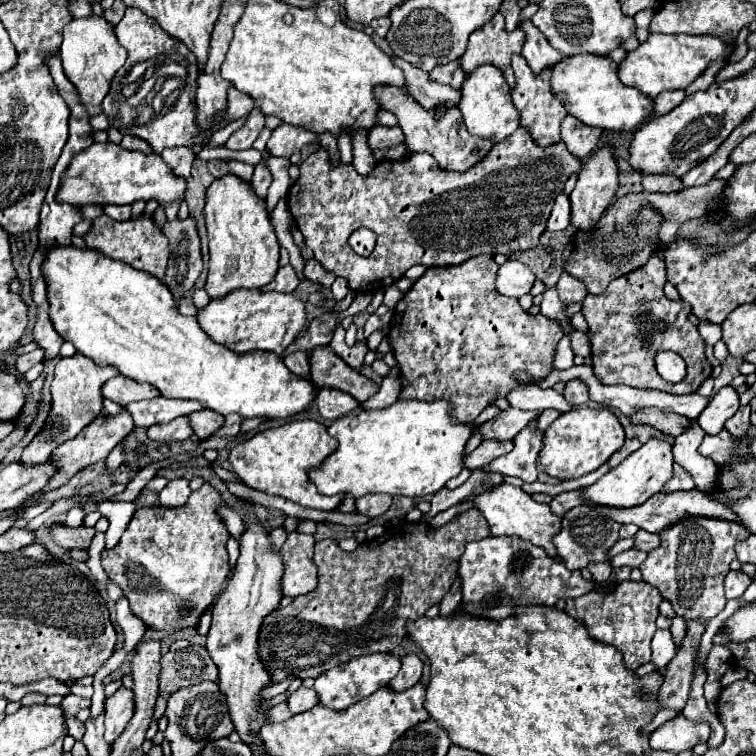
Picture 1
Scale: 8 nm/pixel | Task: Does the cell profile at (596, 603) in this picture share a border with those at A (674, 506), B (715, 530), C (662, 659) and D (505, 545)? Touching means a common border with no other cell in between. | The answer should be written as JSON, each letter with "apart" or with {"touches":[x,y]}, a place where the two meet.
{"A":"apart","B":{"touches":[655,588]},"C":{"touches":[650,644]},"D":{"touches":[579,596]}}

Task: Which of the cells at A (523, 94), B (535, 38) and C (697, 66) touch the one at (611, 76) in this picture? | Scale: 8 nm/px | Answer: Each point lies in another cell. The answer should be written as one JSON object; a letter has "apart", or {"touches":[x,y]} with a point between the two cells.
{"A":{"touches":[554,94]},"B":{"touches":[556,62]},"C":{"touches":[631,85]}}

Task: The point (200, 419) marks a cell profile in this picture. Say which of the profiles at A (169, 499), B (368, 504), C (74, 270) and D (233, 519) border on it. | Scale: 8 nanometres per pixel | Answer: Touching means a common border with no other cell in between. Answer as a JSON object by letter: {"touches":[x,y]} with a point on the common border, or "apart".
{"A":"apart","B":"apart","C":{"touches":[215,411]},"D":"apart"}

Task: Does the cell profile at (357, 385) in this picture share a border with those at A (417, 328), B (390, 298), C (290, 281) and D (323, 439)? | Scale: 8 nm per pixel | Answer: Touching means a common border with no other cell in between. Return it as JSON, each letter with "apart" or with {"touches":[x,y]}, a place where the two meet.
{"A":"apart","B":"apart","C":"apart","D":"apart"}

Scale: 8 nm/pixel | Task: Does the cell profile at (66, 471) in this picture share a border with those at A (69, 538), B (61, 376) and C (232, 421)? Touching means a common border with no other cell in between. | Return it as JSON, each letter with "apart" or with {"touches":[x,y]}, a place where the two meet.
{"A":"apart","B":{"touches":[74,436]},"C":"apart"}

